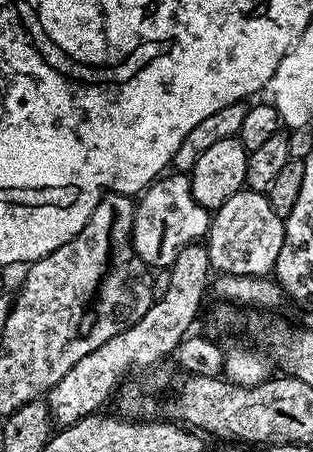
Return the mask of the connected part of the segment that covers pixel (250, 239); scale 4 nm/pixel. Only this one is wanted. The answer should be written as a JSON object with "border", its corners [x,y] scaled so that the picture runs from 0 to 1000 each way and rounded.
{"border":[[[780,416],[760,420],[744,434],[732,434],[732,442],[719,442],[719,451],[706,451],[706,460],[684,467],[655,524],[655,542],[674,577],[677,600],[700,606],[808,611],[812,615],[863,608],[885,584],[885,566],[898,566],[904,493],[907,485],[891,482],[885,469],[872,469],[850,429],[824,429]]]}

